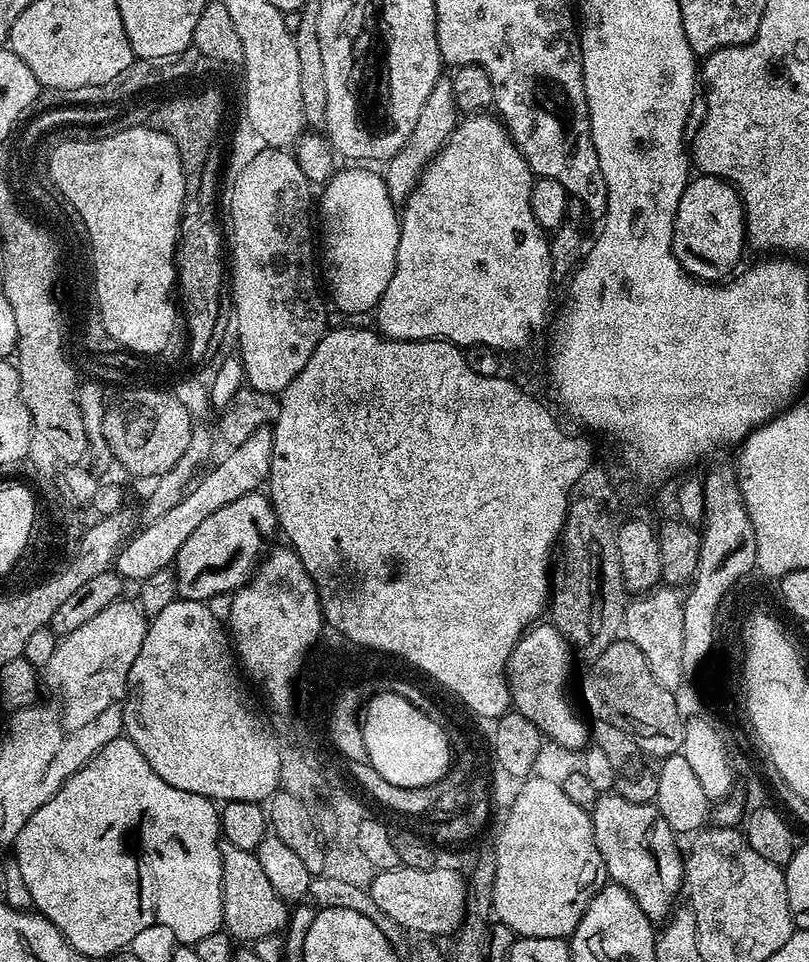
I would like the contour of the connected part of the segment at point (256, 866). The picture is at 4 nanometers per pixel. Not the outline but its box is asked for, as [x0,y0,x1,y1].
[220,842,290,942]

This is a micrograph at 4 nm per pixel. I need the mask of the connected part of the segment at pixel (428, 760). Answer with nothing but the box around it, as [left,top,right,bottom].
[362,692,452,787]

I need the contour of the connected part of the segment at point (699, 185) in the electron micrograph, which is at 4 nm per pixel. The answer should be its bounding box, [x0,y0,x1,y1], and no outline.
[672,174,746,282]

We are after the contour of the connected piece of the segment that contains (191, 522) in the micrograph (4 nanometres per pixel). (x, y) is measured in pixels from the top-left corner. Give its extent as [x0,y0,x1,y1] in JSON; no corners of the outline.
[114,426,274,582]

